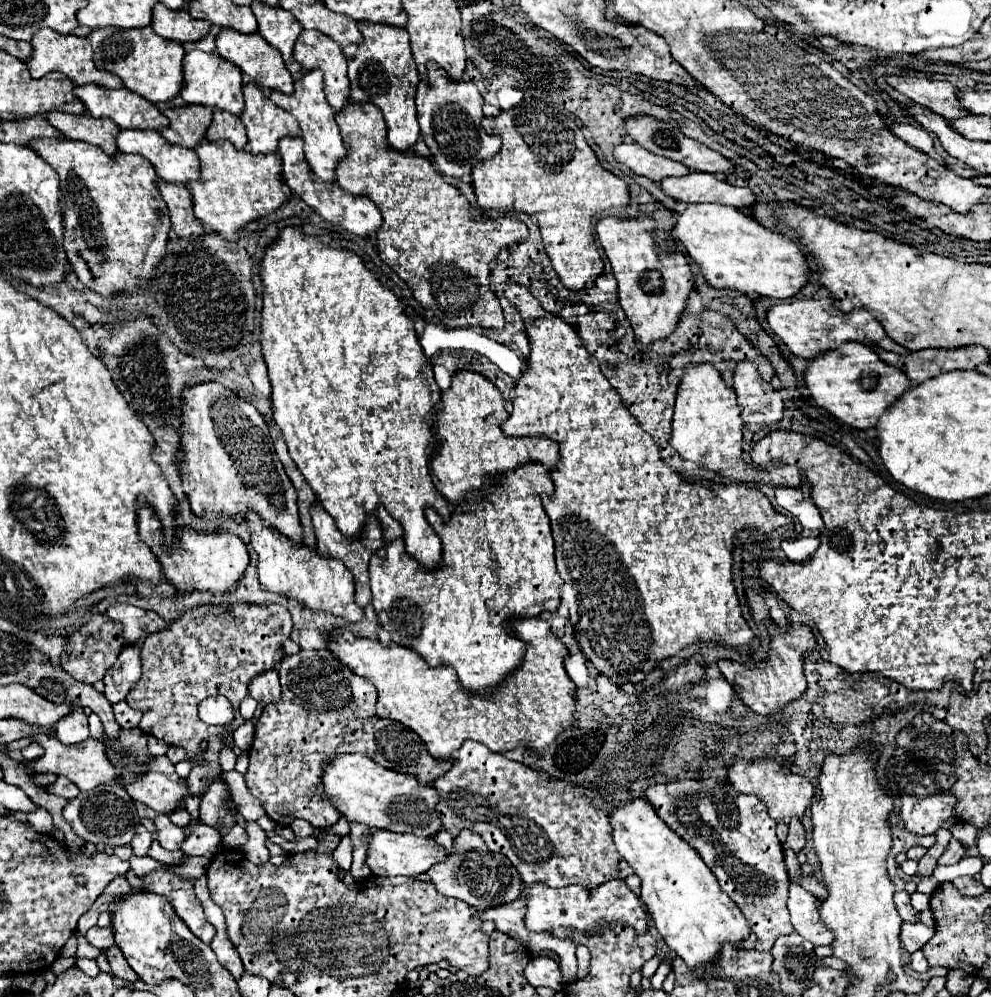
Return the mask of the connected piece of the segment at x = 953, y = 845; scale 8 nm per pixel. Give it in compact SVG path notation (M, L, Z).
M952 839L950 845L946 847L944 855L938 859L938 863L940 863L940 865L954 865L954 863L958 863L958 861L966 855L966 851L968 851L968 847L964 847L960 841Z

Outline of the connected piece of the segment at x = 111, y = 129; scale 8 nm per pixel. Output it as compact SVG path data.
M60 111L48 113L46 119L68 139L80 139L84 143L98 145L108 155L114 155L118 151L116 135L120 133L120 129L112 119L94 119L90 115L68 115Z

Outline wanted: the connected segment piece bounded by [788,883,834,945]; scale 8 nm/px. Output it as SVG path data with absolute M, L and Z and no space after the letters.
M790 885L790 899L788 899L788 911L792 917L794 929L814 945L832 945L834 933L830 929L824 929L820 921L820 905L812 893L802 889L800 885Z

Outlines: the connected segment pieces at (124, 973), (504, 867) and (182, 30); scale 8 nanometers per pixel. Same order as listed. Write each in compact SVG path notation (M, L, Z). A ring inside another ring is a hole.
M110 947L110 949L106 949L106 957L108 957L108 963L110 963L110 967L112 967L112 971L114 971L114 975L116 977L120 977L120 979L126 979L126 981L138 981L138 977L136 977L136 973L134 973L134 969L128 965L128 961L126 961L126 957L120 953L120 947Z
M464 829L454 841L454 853L448 855L442 863L436 863L428 875L436 885L438 893L446 897L456 897L466 901L476 909L492 909L496 905L506 905L508 901L516 901L520 897L522 879L516 867L502 855L488 849L484 839L478 833Z
M154 5L152 11L152 29L164 37L164 39L172 39L172 41L198 41L200 37L208 35L210 31L210 23L208 21L198 21L192 19L184 9L168 9L166 5Z

